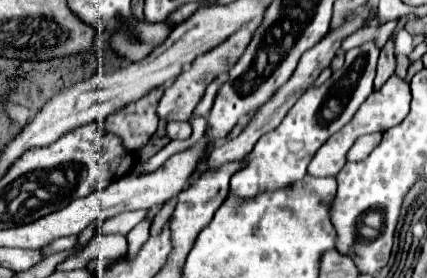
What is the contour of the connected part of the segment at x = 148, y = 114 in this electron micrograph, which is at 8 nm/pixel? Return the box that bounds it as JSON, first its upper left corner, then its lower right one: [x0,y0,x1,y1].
[104,90,160,150]

